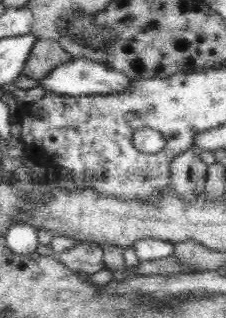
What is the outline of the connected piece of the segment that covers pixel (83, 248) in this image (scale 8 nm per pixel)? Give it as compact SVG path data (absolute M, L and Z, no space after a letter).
M91 241L81 242L64 250L58 259L72 271L85 277L106 268L103 262L103 249Z

